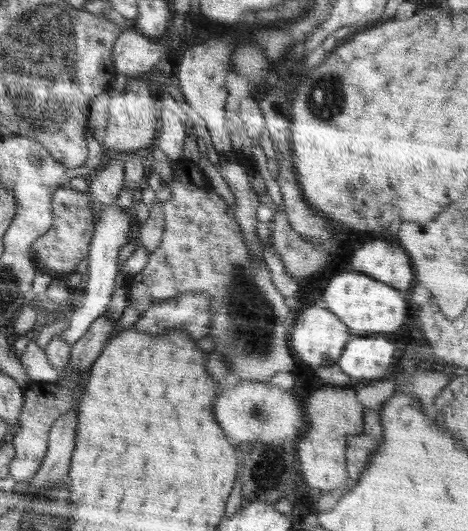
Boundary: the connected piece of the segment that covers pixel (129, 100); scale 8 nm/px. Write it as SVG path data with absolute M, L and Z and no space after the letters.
M146 78L130 79L123 93L111 92L107 106L107 129L102 141L104 149L135 152L141 147L147 148L154 144L159 128L159 122L155 118L158 102L148 84Z

